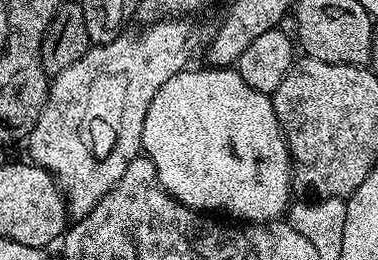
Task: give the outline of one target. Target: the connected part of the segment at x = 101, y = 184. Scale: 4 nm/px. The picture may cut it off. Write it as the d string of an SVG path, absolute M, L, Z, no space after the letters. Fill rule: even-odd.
M190 18L157 20L155 24L145 25L141 29L142 33L130 30L121 36L117 36L112 42L93 45L86 51L84 58L80 58L80 62L72 62L72 66L68 66L68 70L64 70L60 75L50 80L50 93L46 96L46 105L36 122L36 126L28 137L28 145L30 144L29 159L54 175L54 179L58 182L58 188L62 191L62 196L66 200L66 211L71 221L77 222L83 220L94 209L96 202L100 202L100 198L104 198L104 194L108 194L114 189L116 182L120 182L124 170L128 170L130 163L142 152L144 114L148 114L148 106L152 102L152 98L156 98L156 90L160 90L160 86L164 86L164 82L168 82L168 78L172 78L178 72L187 71L189 64L186 63L197 52L199 55L203 51L204 36L202 40L201 30L192 21L193 19Z

